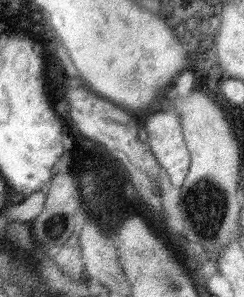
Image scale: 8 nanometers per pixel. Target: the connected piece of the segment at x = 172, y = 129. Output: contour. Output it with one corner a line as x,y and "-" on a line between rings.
156,111
146,117
144,125
152,155
158,159
160,167
166,169
172,187
182,187
190,171
190,153
184,143
180,117
176,111

